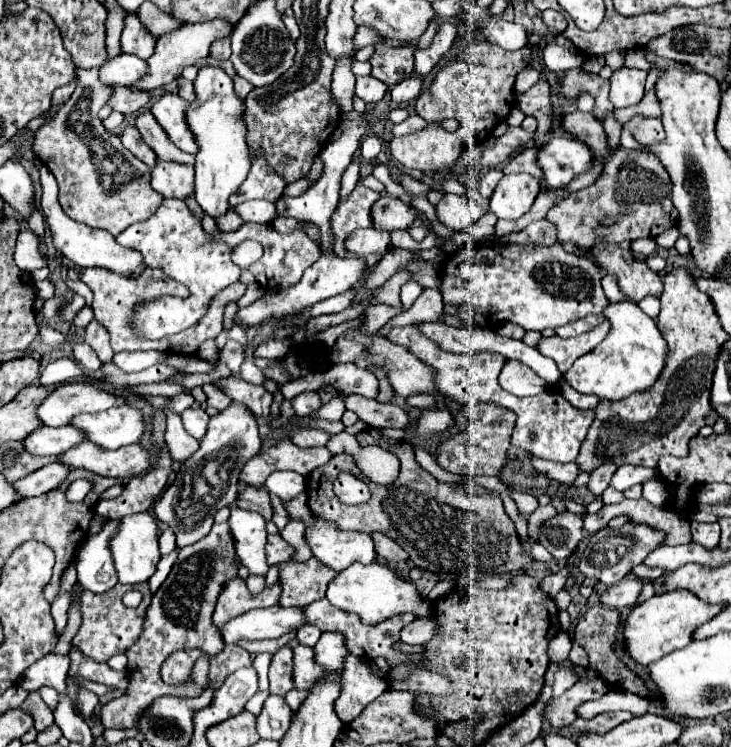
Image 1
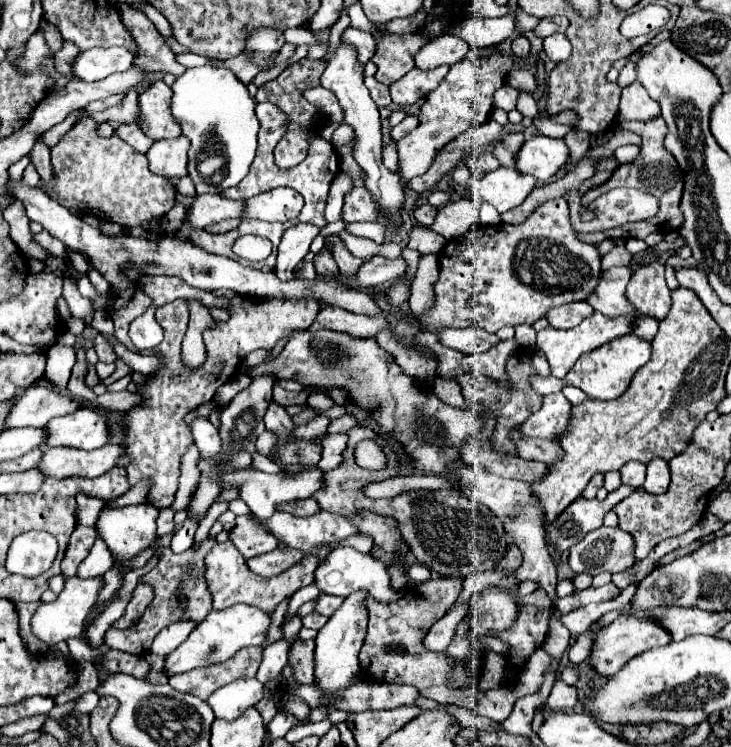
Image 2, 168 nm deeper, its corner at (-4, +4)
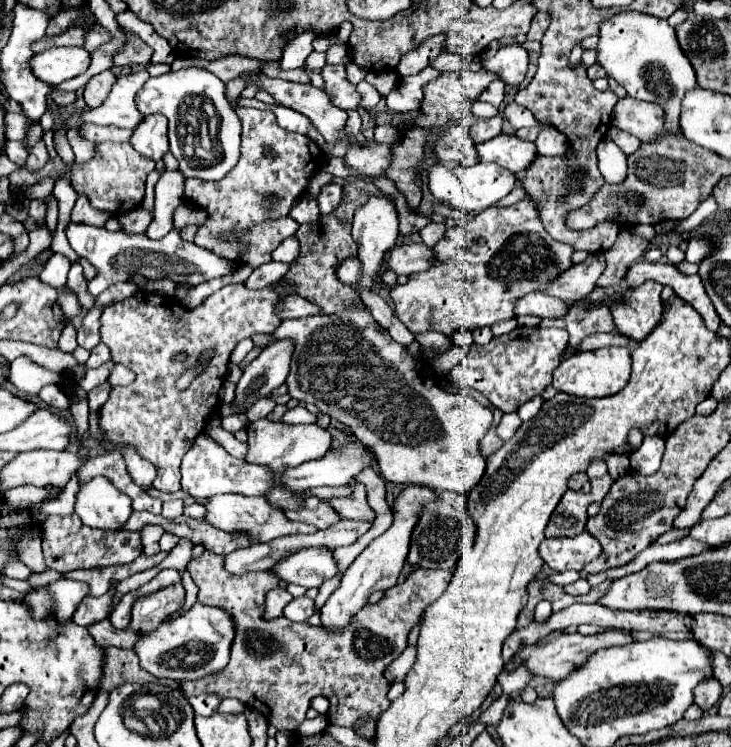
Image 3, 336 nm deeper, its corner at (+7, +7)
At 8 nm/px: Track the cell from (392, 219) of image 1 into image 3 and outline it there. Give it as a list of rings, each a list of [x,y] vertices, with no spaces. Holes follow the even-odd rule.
[[[333,182],[325,184],[325,186],[319,190],[319,194],[315,196],[317,206],[319,206],[319,212],[321,212],[321,214],[331,212],[331,210],[341,202],[341,196],[343,196],[343,190],[341,190],[339,184],[333,184]]]

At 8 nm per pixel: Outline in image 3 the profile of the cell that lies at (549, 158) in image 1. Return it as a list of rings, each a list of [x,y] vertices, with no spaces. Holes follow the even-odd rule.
[[[507,134],[475,144],[475,148],[479,162],[495,162],[513,174],[523,172],[537,156],[533,142],[525,142],[519,140],[517,136],[507,136]]]

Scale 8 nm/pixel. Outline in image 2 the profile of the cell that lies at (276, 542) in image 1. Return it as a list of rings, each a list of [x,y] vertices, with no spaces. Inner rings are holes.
[[[236,517],[236,527],[230,531],[230,541],[244,555],[244,559],[258,557],[278,547],[278,539],[268,535],[268,531],[260,527],[260,521],[252,517]]]

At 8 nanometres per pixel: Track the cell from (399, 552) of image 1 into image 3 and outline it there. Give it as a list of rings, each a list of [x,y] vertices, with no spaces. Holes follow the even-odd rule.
[[[351,482],[349,488],[353,490],[351,496],[343,496],[343,498],[331,498],[329,504],[335,508],[335,512],[341,518],[351,518],[351,520],[375,520],[375,512],[367,506],[365,500],[365,486],[359,482]]]

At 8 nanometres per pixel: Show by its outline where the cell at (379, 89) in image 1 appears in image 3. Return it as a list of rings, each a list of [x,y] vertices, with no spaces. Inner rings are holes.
[[[367,82],[357,84],[357,92],[361,94],[361,108],[365,108],[365,110],[369,110],[369,108],[377,106],[377,102],[381,100],[379,92],[377,92],[371,84],[367,84]]]

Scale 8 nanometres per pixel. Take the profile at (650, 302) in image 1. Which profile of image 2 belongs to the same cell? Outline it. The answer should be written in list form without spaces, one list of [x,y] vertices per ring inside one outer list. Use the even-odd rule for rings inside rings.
[[[644,315],[644,317],[640,317],[638,321],[636,321],[636,335],[638,337],[642,337],[642,339],[652,339],[654,335],[656,335],[656,331],[658,331],[658,319],[654,319],[654,317],[650,317],[650,315]]]

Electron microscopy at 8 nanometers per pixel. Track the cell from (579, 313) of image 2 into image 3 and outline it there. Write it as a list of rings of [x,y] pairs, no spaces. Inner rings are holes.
[[[539,292],[525,294],[515,304],[515,316],[531,314],[531,316],[539,316],[539,318],[561,318],[561,316],[565,316],[565,312],[567,312],[567,304],[563,300],[545,296]]]

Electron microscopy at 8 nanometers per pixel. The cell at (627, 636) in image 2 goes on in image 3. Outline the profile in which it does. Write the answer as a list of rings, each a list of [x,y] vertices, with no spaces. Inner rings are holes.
[[[605,630],[603,634],[597,636],[583,636],[579,632],[575,634],[559,634],[553,640],[547,640],[545,644],[531,644],[521,648],[521,652],[517,652],[517,658],[513,658],[513,662],[505,664],[503,668],[507,672],[513,672],[519,664],[525,664],[531,672],[531,676],[541,676],[541,678],[551,678],[551,680],[563,680],[567,674],[571,674],[577,666],[581,666],[593,652],[601,650],[601,648],[609,648],[609,646],[621,646],[621,644],[629,644],[633,642],[627,630]]]

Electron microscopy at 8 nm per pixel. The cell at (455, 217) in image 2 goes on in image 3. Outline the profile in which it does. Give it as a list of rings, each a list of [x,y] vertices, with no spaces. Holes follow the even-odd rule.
[[[429,222],[419,234],[421,234],[421,238],[423,238],[423,244],[429,246],[429,248],[433,248],[433,246],[443,238],[445,226],[443,226],[443,224],[437,224],[437,222]]]

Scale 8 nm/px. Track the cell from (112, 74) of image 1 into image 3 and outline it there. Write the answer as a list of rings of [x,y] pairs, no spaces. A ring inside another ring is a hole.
[[[49,48],[29,60],[29,68],[41,82],[57,86],[89,68],[89,52],[85,48]]]

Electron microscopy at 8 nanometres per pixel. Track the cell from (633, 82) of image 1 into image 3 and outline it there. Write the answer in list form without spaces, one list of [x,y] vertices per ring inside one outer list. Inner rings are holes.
[[[635,98],[619,100],[611,114],[613,126],[639,138],[639,142],[653,142],[667,136],[665,110],[653,102],[641,102]]]

